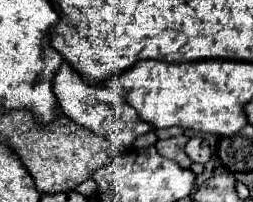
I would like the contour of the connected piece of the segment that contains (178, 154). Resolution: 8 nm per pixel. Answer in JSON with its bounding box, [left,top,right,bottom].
[155,136,191,168]

